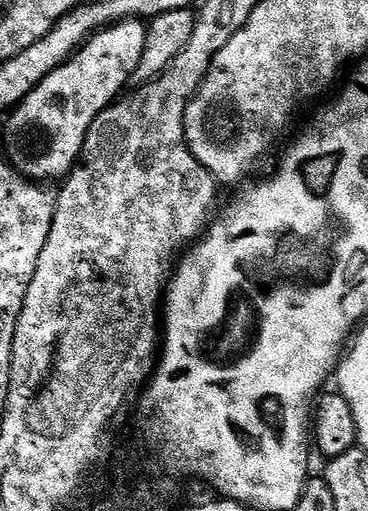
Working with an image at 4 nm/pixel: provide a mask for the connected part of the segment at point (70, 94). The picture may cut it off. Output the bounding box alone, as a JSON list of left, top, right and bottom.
[17,19,147,182]

